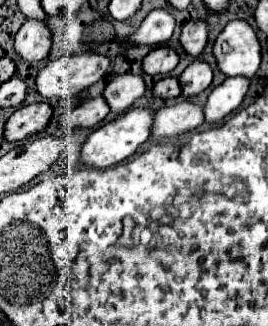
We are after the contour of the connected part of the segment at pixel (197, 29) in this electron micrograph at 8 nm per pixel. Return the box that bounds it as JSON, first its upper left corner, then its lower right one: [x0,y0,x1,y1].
[180,20,208,56]

